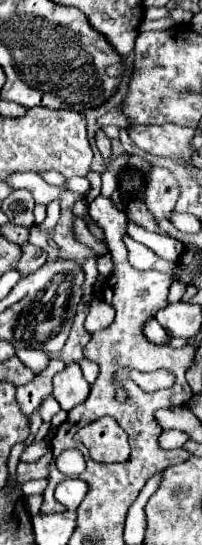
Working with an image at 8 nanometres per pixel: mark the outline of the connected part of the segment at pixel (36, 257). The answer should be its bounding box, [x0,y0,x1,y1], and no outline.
[17,244,47,276]

